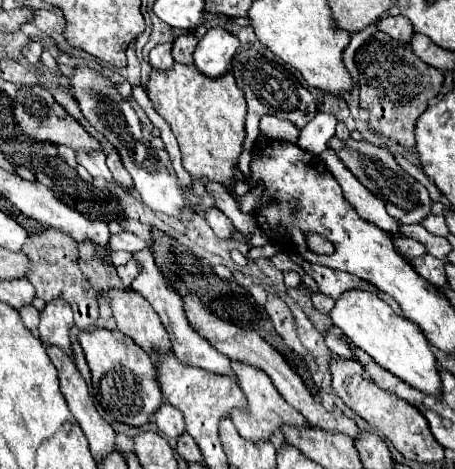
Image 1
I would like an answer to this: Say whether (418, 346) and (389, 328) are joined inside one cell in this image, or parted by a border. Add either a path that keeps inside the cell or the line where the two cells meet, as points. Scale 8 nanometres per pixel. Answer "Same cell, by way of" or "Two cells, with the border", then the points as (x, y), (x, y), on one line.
Same cell, by way of (412, 351)

